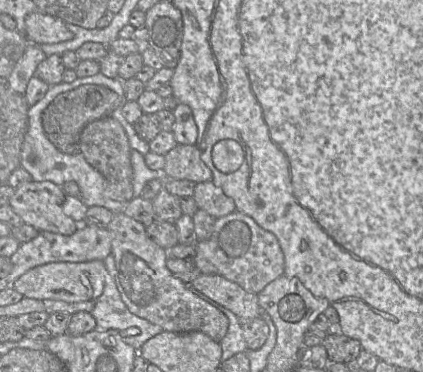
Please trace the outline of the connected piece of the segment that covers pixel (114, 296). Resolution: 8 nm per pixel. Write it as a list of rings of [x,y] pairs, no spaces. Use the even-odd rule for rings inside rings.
[[[110,253],[103,262],[106,268],[105,286],[102,294],[96,299],[91,312],[96,321],[96,329],[120,332],[130,327],[139,328],[140,333],[137,336],[122,338],[125,343],[139,351],[146,341],[164,330],[128,310],[115,283],[114,256]]]

